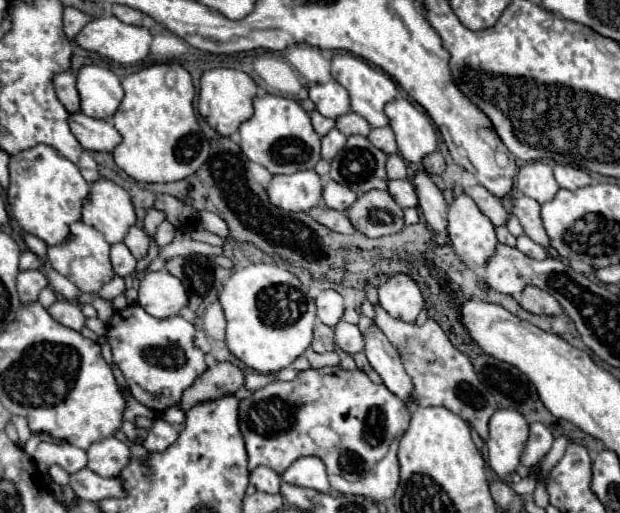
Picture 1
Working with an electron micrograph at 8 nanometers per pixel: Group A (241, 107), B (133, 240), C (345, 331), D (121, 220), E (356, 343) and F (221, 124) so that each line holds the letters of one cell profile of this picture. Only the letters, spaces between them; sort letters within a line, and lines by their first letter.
A F
B
C E
D

